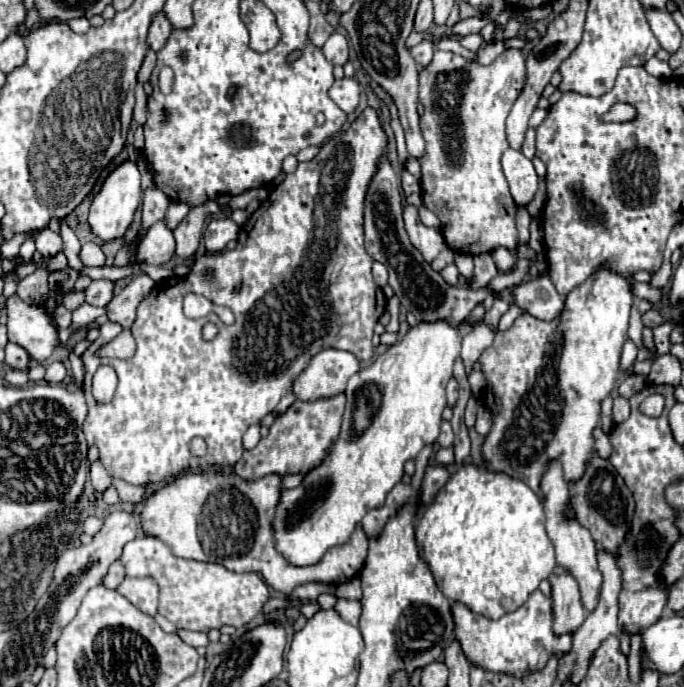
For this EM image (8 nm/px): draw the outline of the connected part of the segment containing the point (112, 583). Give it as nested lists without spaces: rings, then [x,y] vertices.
[[[116,560],[110,568],[108,568],[108,574],[104,576],[104,580],[102,580],[102,586],[106,586],[106,588],[118,588],[118,584],[124,580],[124,570],[122,570],[122,564]]]

